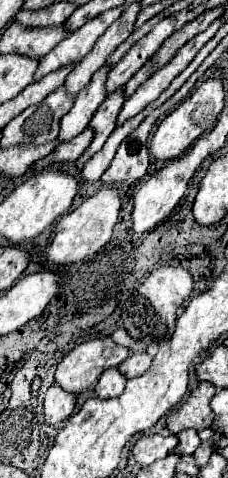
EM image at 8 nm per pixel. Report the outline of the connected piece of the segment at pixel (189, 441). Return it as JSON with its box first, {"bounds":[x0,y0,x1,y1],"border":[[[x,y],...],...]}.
{"bounds":[176,430,200,454],"border":[[[184,430],[182,434],[178,434],[178,448],[176,448],[176,454],[194,454],[196,448],[200,446],[200,438],[198,438],[198,432],[196,430]]]}

